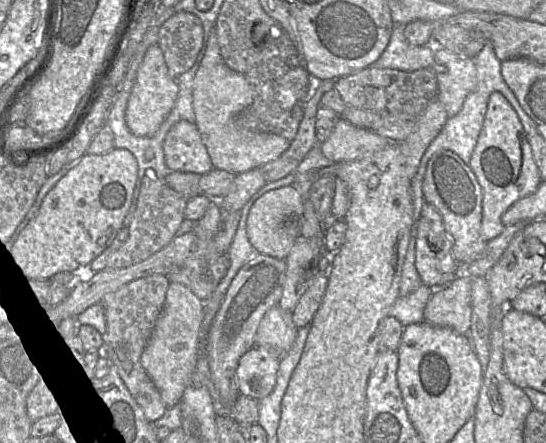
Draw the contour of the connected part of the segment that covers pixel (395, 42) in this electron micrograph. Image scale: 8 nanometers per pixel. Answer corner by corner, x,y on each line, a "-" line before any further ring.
394,23
390,41
380,57
369,67
415,71
435,66
435,47
415,46
405,36
406,25

